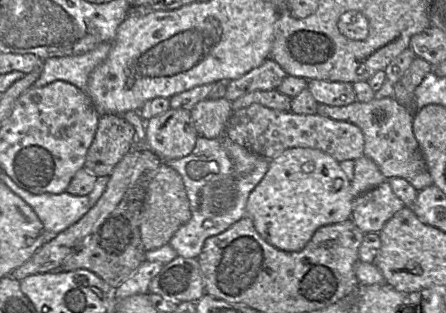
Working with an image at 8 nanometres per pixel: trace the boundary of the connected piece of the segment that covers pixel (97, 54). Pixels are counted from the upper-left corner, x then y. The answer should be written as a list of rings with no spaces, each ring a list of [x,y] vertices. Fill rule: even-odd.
[[[103,42],[81,55],[46,59],[40,77],[32,86],[41,88],[56,80],[63,80],[86,92],[90,74],[106,59],[111,48],[112,42]]]

